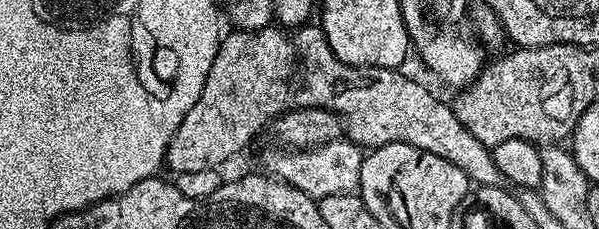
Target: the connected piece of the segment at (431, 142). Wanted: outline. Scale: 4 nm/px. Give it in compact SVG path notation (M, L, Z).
M271 24L263 30L235 29L218 43L216 60L208 72L204 92L200 100L192 104L188 116L180 124L176 136L166 149L165 169L174 170L175 175L184 172L204 172L222 168L229 158L234 158L262 129L269 127L275 118L293 110L324 108L337 114L342 120L345 137L361 148L373 148L403 142L412 144L424 152L432 152L448 164L456 164L470 177L471 183L480 186L502 186L504 179L496 168L491 147L480 144L476 136L456 120L453 105L438 102L438 98L426 86L414 78L405 78L401 69L389 70L379 66L353 66L344 64L332 52L321 25L303 24L294 29L279 28Z

